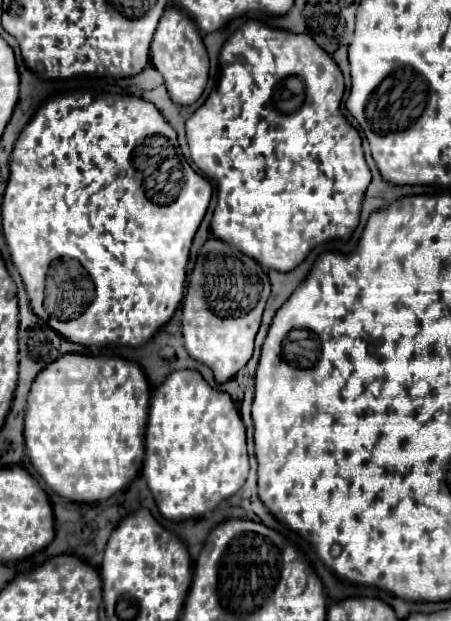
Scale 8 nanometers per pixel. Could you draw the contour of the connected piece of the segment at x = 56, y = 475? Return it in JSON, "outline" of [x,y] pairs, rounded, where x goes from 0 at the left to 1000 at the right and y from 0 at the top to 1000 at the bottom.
{"outline":[[[142,570],[71,618],[58,660],[58,725],[86,768],[160,808],[235,805],[310,760],[333,625],[302,583]]]}

